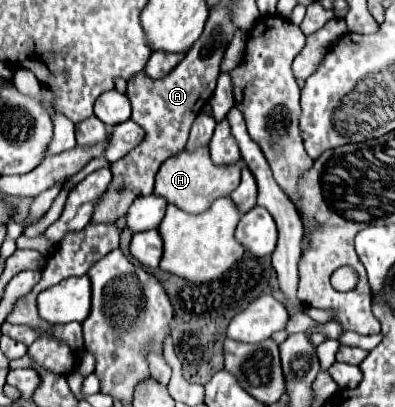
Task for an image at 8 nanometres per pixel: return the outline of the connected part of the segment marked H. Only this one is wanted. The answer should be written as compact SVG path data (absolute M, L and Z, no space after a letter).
M201 145L193 151L183 149L177 157L167 159L155 179L155 193L165 197L169 203L179 205L179 209L187 213L203 213L211 207L211 203L223 195L229 195L241 181L241 169L245 161L239 159L231 165L215 165L209 155L209 145Z

